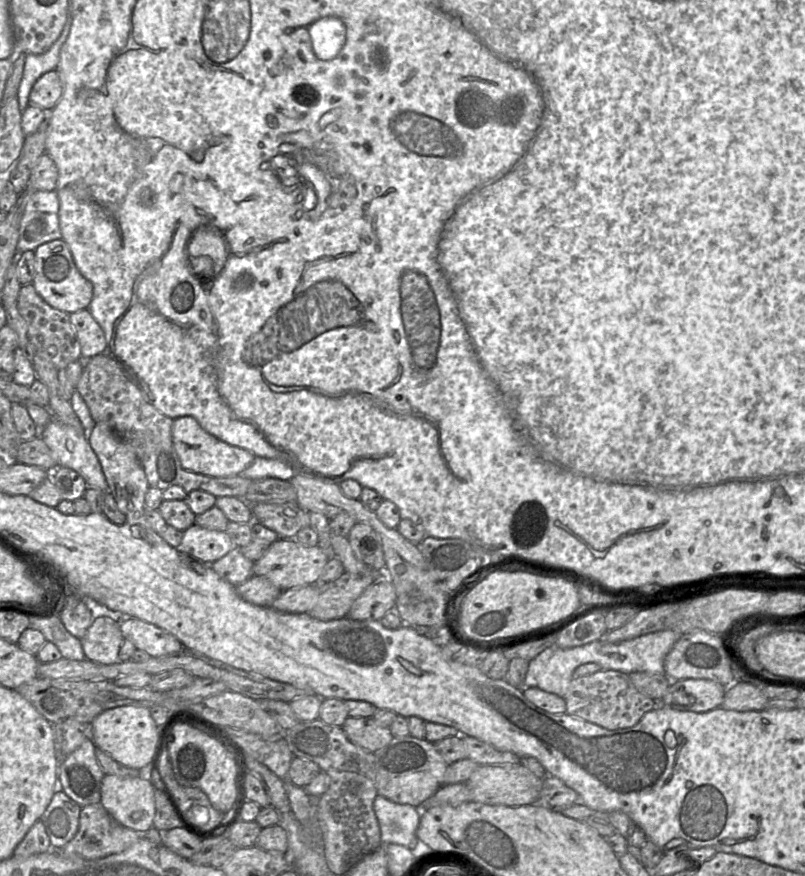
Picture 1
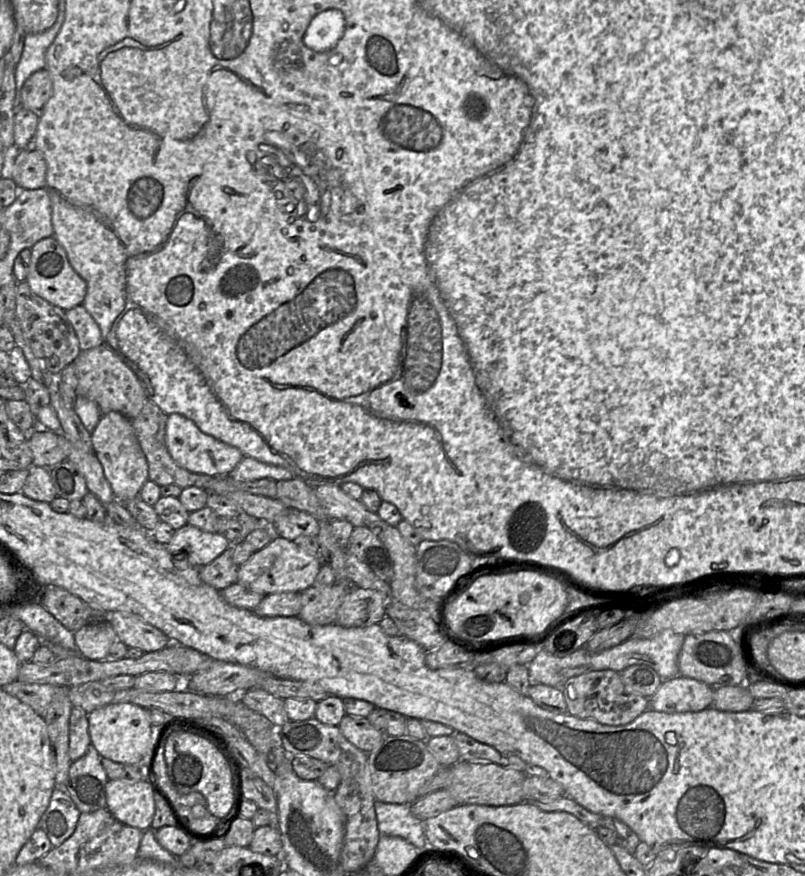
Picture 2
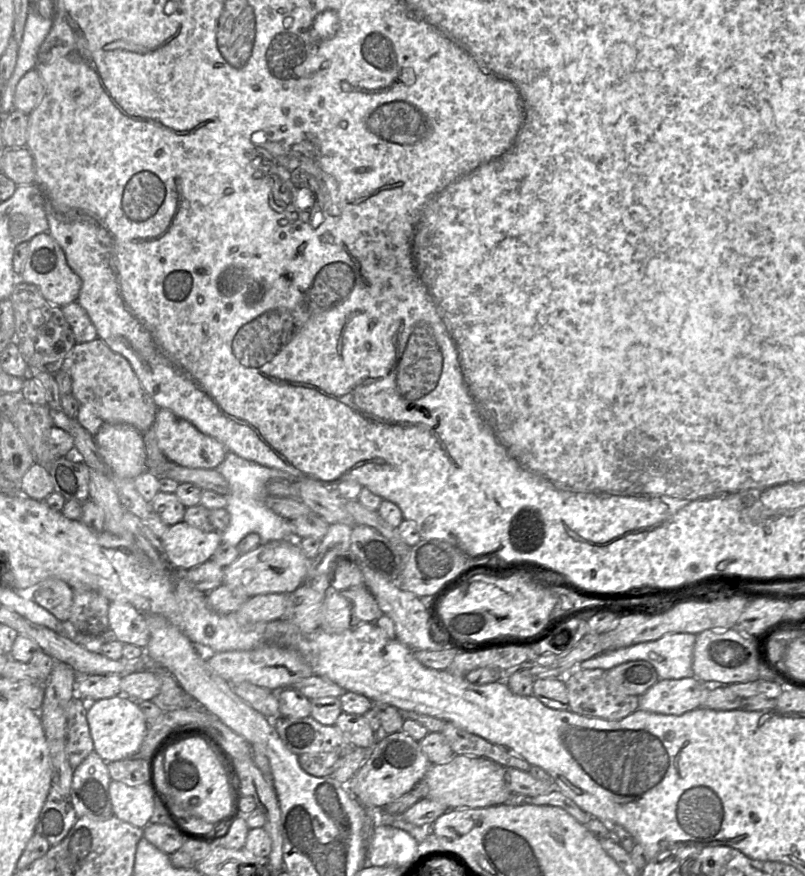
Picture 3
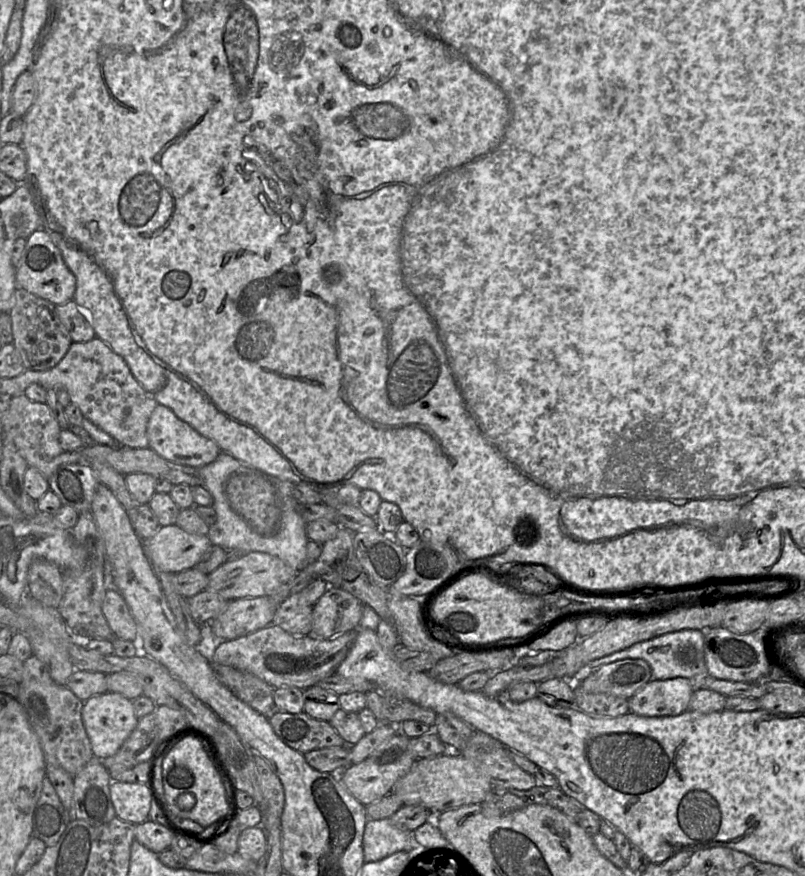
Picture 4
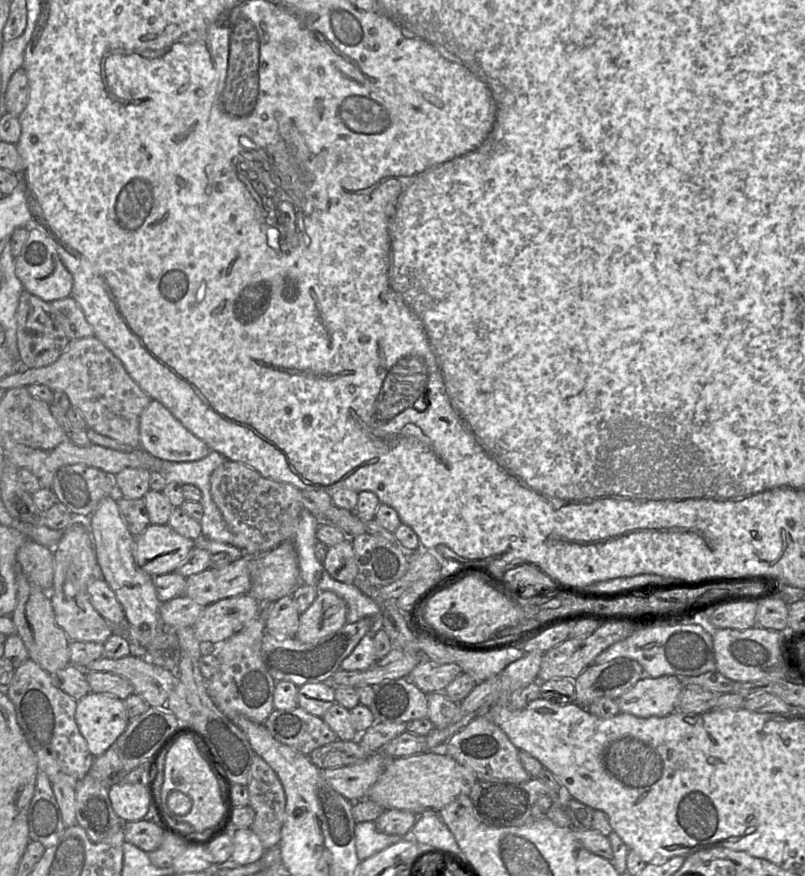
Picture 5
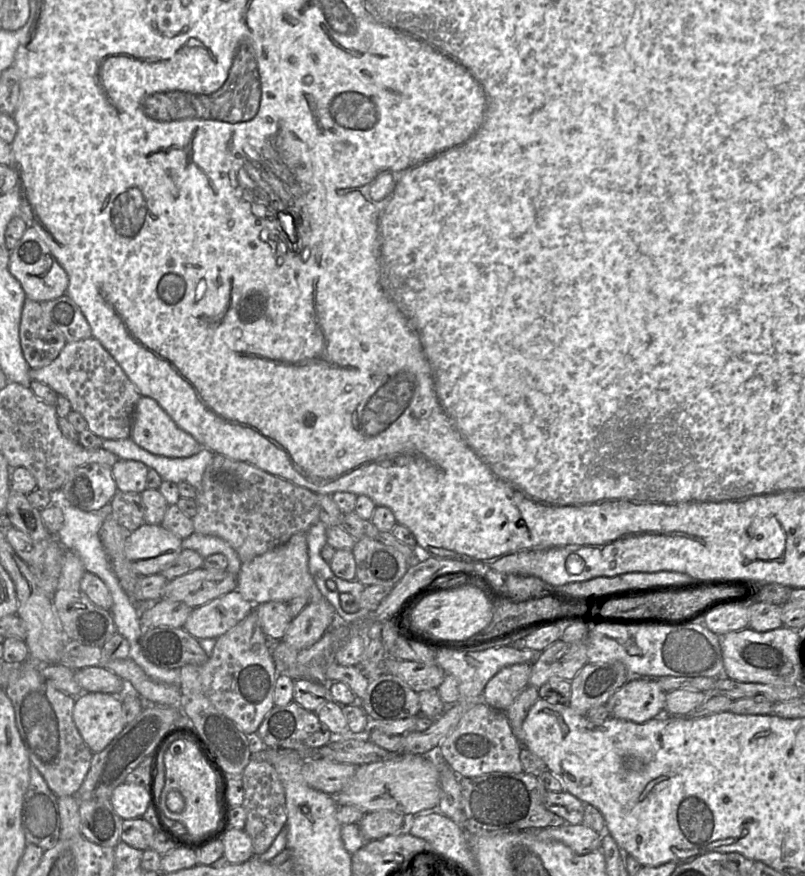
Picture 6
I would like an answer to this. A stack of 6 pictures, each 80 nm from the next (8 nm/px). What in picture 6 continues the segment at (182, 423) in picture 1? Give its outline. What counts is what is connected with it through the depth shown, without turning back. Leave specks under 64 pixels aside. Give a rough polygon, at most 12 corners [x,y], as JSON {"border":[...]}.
{"border":[[141,396],[130,438],[169,458],[202,448],[154,399]]}

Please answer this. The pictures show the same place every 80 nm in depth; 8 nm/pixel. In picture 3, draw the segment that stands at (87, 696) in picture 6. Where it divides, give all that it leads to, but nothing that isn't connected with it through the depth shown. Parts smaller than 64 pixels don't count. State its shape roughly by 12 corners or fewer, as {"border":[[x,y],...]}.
{"border":[[122,693],[88,701],[94,751],[106,762],[135,756],[147,731]]}

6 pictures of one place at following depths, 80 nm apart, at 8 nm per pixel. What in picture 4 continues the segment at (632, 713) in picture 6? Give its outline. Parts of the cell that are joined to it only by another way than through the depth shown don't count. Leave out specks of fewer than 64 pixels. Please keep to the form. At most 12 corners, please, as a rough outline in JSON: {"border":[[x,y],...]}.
{"border":[[651,680],[628,699],[629,712],[677,716],[694,680]]}

